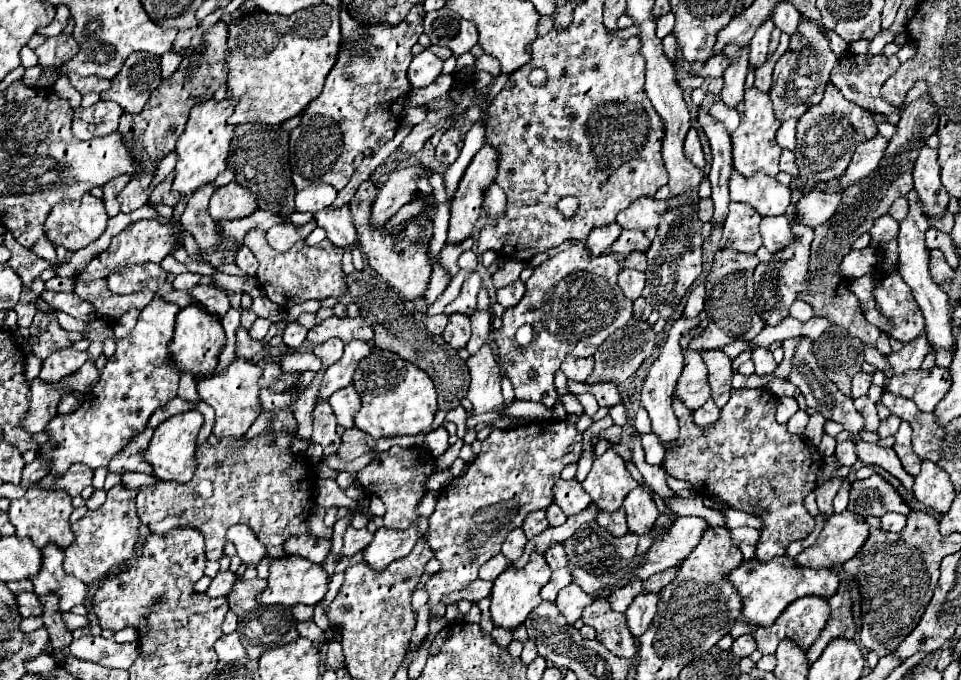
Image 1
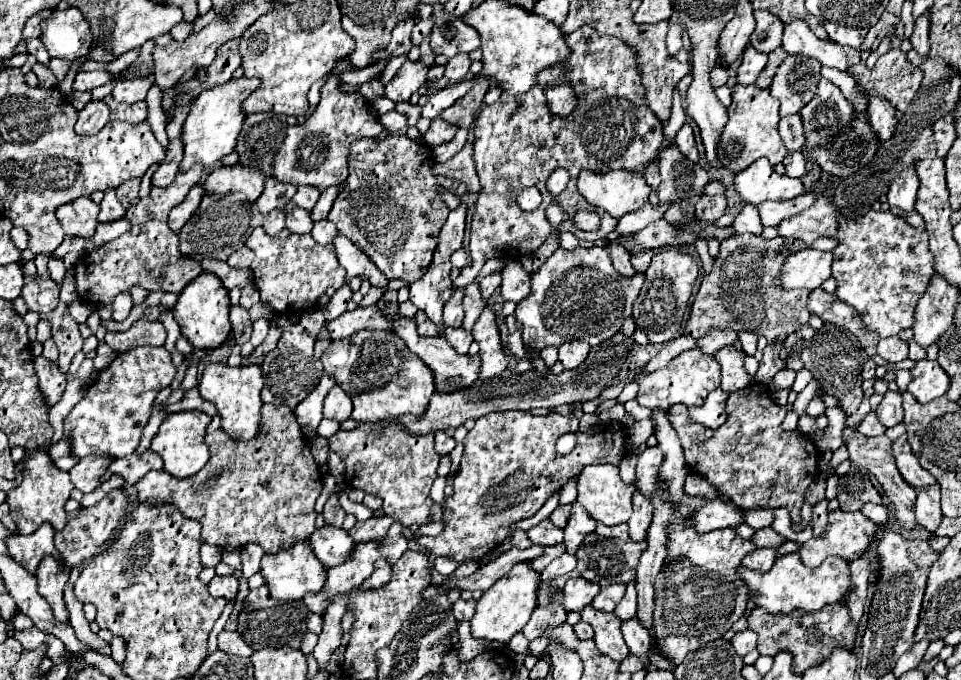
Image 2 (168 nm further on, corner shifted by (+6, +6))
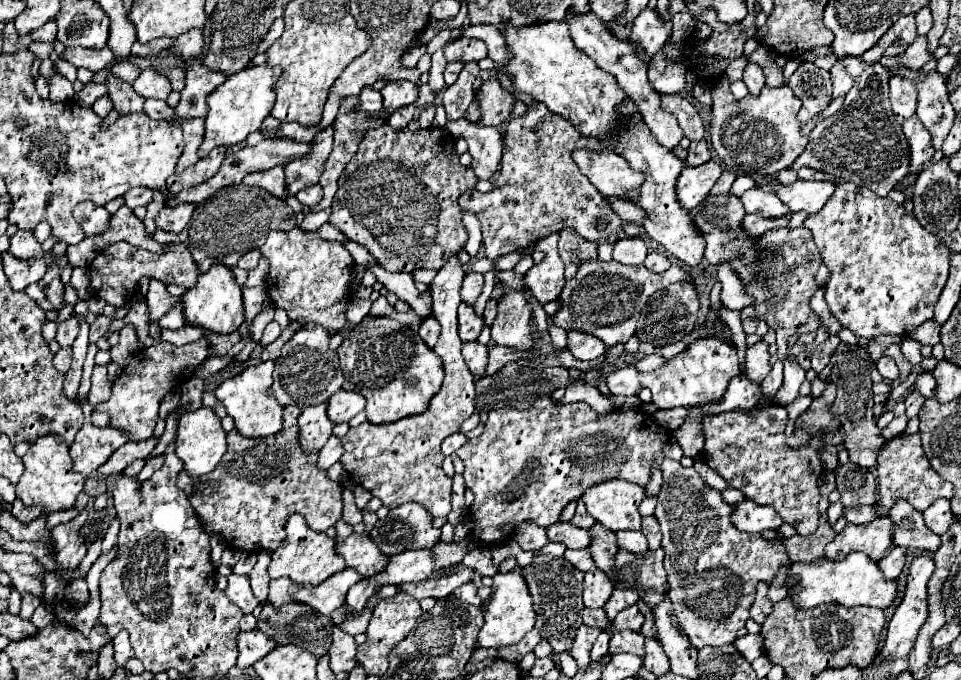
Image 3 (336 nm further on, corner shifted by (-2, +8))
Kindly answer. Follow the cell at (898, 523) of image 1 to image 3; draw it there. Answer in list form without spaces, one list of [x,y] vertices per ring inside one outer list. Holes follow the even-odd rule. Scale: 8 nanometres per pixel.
[[[855,506],[843,508],[843,516],[847,524],[867,524],[875,520],[875,506]]]

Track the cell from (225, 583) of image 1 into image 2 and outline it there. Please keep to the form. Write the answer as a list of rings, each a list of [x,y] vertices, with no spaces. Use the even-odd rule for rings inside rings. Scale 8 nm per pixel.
[[[213,576],[213,580],[207,584],[211,596],[221,596],[225,600],[235,598],[239,586],[237,586],[237,576]]]

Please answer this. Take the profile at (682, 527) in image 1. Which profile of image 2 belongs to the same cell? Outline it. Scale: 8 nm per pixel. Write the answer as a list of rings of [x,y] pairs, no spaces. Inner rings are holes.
[[[715,500],[711,502],[711,506],[703,506],[691,516],[691,526],[699,534],[705,534],[717,528],[733,528],[741,522],[743,522],[741,510],[735,504],[723,502],[723,500]]]

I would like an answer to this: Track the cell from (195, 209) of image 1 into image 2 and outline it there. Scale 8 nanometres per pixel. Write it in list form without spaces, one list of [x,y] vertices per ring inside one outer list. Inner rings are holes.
[[[197,184],[197,186],[193,186],[193,188],[189,190],[187,198],[185,198],[179,206],[175,206],[175,208],[171,210],[171,214],[169,214],[169,218],[167,218],[167,224],[169,224],[169,228],[171,228],[173,232],[179,232],[179,230],[187,224],[187,220],[189,220],[189,218],[195,214],[195,210],[199,208],[201,198],[203,198],[203,186]]]

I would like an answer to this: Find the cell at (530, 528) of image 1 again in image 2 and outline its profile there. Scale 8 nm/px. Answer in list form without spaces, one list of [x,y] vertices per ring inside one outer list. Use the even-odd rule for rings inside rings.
[[[543,520],[539,522],[537,526],[529,528],[527,530],[527,536],[533,544],[545,544],[545,546],[551,546],[551,544],[559,544],[563,542],[563,530],[559,530],[557,526],[551,524],[551,520]]]

